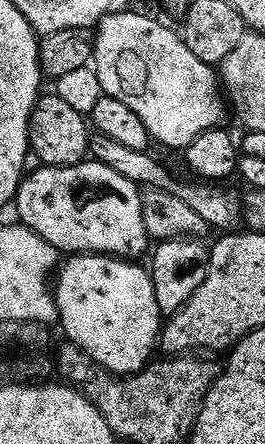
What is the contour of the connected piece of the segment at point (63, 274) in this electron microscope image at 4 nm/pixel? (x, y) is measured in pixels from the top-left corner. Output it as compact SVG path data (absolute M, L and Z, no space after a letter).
M83 254L70 256L61 263L53 287L54 299L58 302L58 322L65 337L76 344L96 364L100 364L115 376L138 374L151 365L160 342L164 325L164 311L156 300L156 288L150 279L149 269L134 260L112 258L104 254Z

